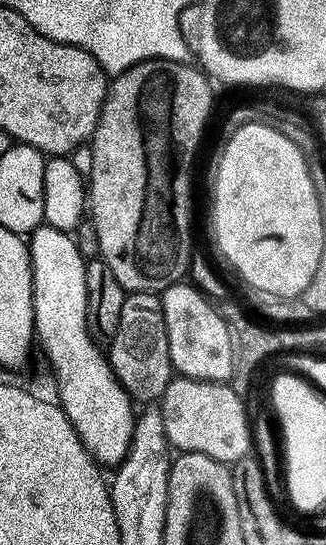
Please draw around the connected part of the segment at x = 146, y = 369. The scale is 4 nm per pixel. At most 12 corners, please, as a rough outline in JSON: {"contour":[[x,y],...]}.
{"contour":[[126,293],[108,363],[133,403],[174,377],[161,295]]}

